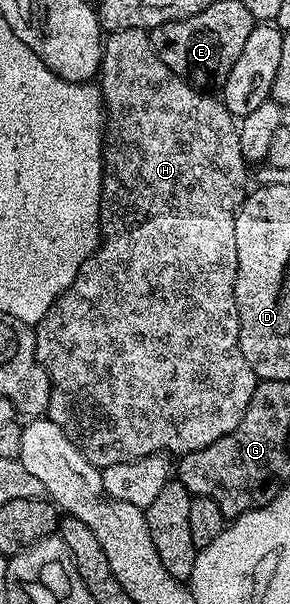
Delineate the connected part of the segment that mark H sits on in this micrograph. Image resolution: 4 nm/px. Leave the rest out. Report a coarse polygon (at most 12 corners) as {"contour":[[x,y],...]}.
{"contour":[[104,38],[101,243],[35,327],[102,470],[223,439],[238,118]]}

